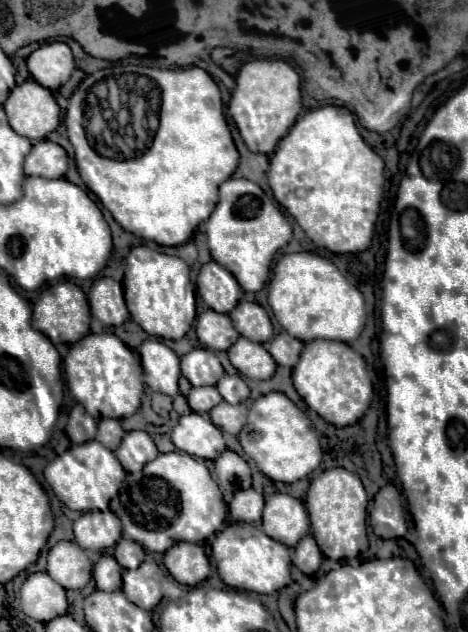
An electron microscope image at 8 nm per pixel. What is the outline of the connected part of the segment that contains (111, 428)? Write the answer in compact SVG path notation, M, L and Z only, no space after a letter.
M102 418L98 420L98 432L96 432L96 440L100 440L106 448L110 450L116 450L120 440L124 436L124 430L120 426L118 420L112 420L112 418Z

